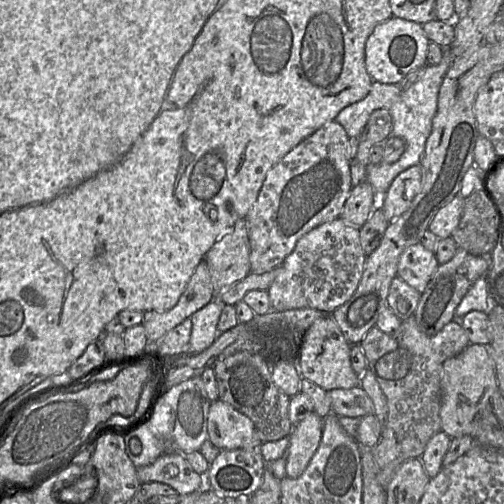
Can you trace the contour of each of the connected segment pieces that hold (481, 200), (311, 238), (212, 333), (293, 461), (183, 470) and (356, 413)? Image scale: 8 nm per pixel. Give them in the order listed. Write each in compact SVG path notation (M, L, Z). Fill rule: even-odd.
M481 190L464 199L458 226L451 237L458 246L475 256L489 256L499 233L497 215L488 196Z
M338 217L304 234L285 258L269 287L271 311L314 308L331 314L356 291L365 266L359 228Z
M214 299L192 314L188 353L201 353L213 344L219 334L217 324L224 305L220 300Z
M315 412L310 413L290 432L287 447L286 476L298 478L317 451L323 430L323 420Z
M163 453L153 463L138 467L136 472L141 484L164 483L179 495L197 491L204 484L204 476L193 470L182 453Z
M360 386L328 391L331 413L341 417L361 418L373 414L372 400Z

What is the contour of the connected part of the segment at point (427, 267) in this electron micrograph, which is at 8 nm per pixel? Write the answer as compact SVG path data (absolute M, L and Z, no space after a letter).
M421 243L407 247L400 255L397 276L423 293L439 263L435 253Z

